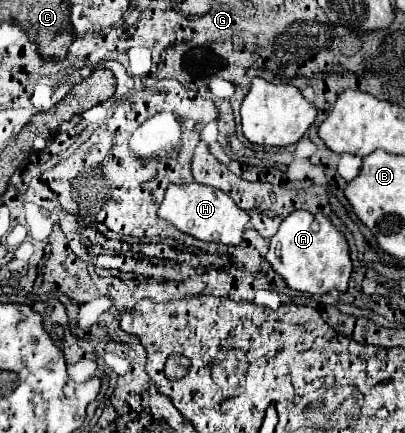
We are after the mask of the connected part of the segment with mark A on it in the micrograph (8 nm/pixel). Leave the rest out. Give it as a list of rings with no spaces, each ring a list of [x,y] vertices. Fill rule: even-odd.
[[[293,211],[281,221],[277,233],[269,239],[267,261],[277,275],[283,277],[287,287],[305,291],[311,295],[323,295],[329,291],[345,293],[351,279],[351,259],[345,237],[325,215],[313,215],[309,211]]]

